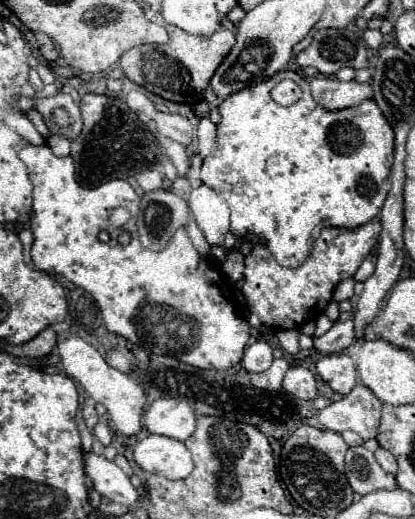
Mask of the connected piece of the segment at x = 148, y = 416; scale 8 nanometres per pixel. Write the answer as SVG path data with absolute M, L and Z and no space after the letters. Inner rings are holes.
M159 398L145 412L145 426L153 434L163 434L185 442L195 430L197 416L185 400Z

